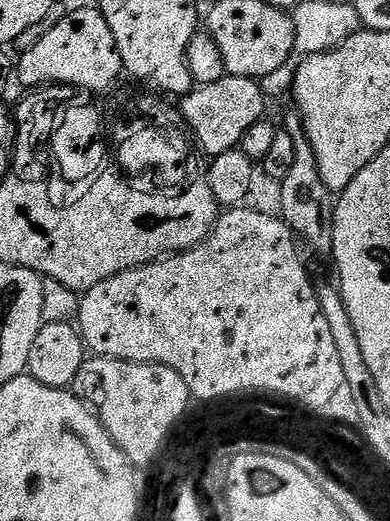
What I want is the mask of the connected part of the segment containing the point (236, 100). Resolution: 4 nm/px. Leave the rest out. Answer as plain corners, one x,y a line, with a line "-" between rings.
225,76
214,84
197,85
189,89
183,95
184,103
178,106
178,110
195,145
197,142
208,156
237,149
242,136
246,136
246,132
250,132
250,128
254,128
254,124
265,117
264,90
260,86
263,85
255,78

